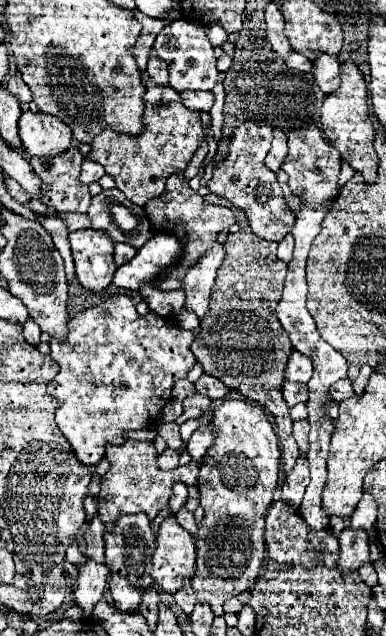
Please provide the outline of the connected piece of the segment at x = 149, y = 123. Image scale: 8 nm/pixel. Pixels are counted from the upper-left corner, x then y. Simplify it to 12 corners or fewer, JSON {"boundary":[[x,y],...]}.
{"boundary":[[182,102],[144,104],[138,138],[102,130],[88,158],[144,208],[204,138]]}

